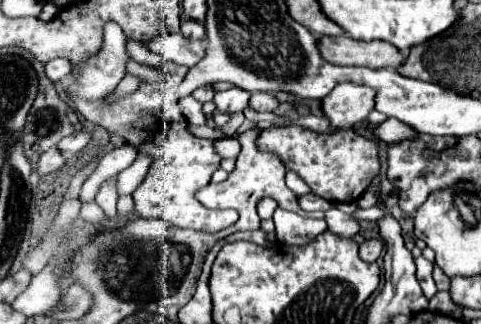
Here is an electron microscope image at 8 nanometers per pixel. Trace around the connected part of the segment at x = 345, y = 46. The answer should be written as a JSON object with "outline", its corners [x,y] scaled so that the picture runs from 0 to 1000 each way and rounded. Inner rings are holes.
{"outline":[[[723,108],[665,114],[661,151],[665,151],[665,170],[694,201],[757,201],[757,207],[769,207],[769,213],[794,213],[794,207],[807,207],[807,201],[827,207],[840,188],[832,157],[802,127],[740,127],[740,120],[728,120]]]}

